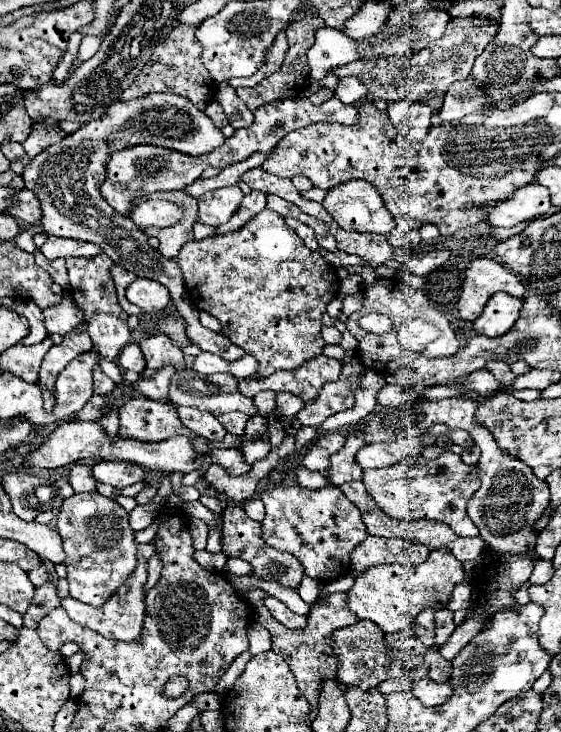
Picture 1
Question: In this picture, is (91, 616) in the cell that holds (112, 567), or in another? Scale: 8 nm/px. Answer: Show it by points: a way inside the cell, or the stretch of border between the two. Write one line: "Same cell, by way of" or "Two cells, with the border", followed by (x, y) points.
Two cells, with the border (77, 600), (100, 607), (129, 578)

